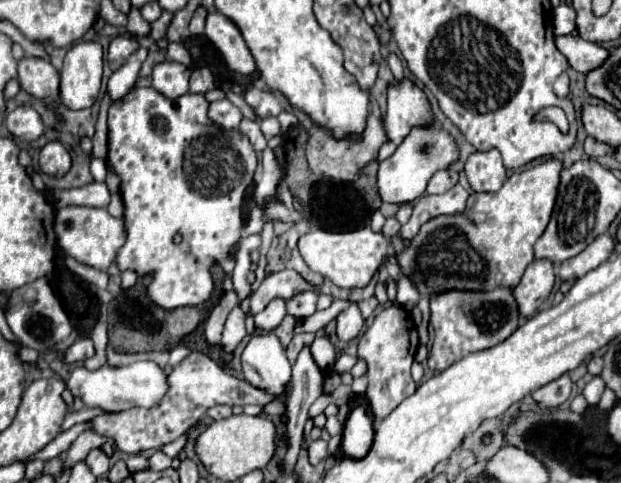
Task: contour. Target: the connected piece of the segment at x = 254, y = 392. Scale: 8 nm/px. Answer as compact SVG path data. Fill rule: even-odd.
M194 351L182 363L178 363L168 375L170 389L164 395L164 401L154 409L130 409L124 413L110 413L94 417L94 431L106 437L112 437L120 451L132 455L148 449L162 449L164 445L176 441L182 433L186 433L202 415L208 413L214 405L266 405L274 399L286 399L290 395L290 385L282 395L270 395L264 389L250 385L246 379L238 379L230 375L224 367L212 361L208 355Z

